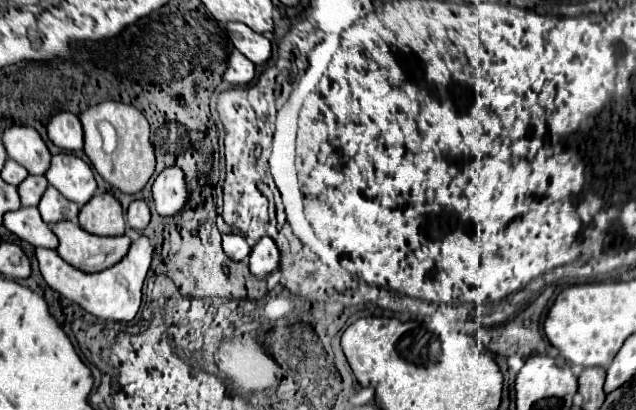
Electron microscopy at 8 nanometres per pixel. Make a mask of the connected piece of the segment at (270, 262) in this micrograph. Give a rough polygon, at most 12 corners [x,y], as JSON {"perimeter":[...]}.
{"perimeter":[[270,238],[250,250],[248,266],[258,278],[278,268],[278,248]]}

